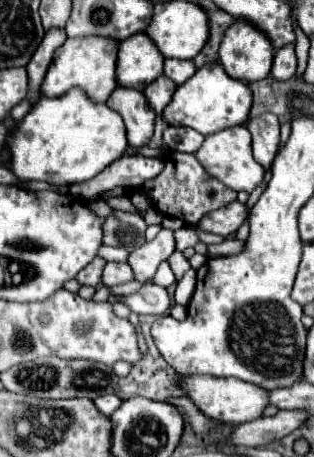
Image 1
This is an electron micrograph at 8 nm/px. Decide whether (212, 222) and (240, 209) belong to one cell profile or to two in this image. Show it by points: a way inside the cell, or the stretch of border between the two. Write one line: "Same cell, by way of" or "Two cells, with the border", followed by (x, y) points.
Same cell, by way of (219, 227)

